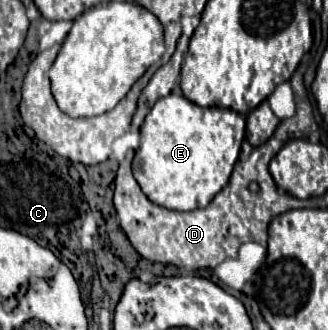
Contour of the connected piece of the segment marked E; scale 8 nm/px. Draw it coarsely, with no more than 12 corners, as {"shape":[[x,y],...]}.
{"shape":[[180,92],[140,126],[132,172],[170,210],[230,180],[246,120]]}

